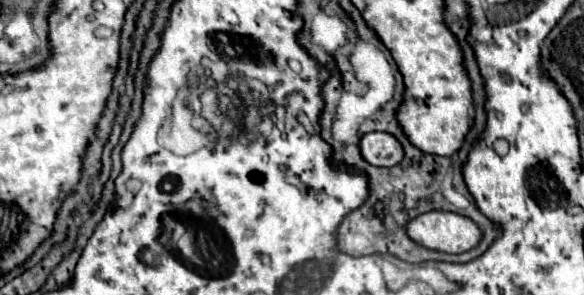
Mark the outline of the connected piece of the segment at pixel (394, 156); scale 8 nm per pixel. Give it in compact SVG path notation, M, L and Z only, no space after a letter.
M370 132L360 138L360 154L372 166L396 166L402 158L402 146L386 132Z

